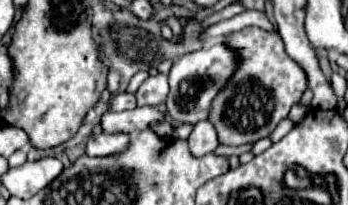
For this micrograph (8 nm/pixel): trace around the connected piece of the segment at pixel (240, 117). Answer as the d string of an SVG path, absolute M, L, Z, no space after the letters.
M244 28L230 34L226 42L240 54L240 66L212 102L208 120L220 136L220 144L242 146L270 136L276 124L288 116L290 108L300 102L308 88L308 80L302 66L286 54L280 34L270 34L260 28Z

